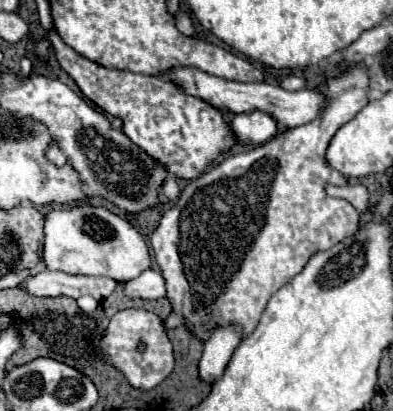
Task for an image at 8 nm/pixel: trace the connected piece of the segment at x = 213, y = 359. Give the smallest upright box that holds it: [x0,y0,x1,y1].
[199,324,243,384]

